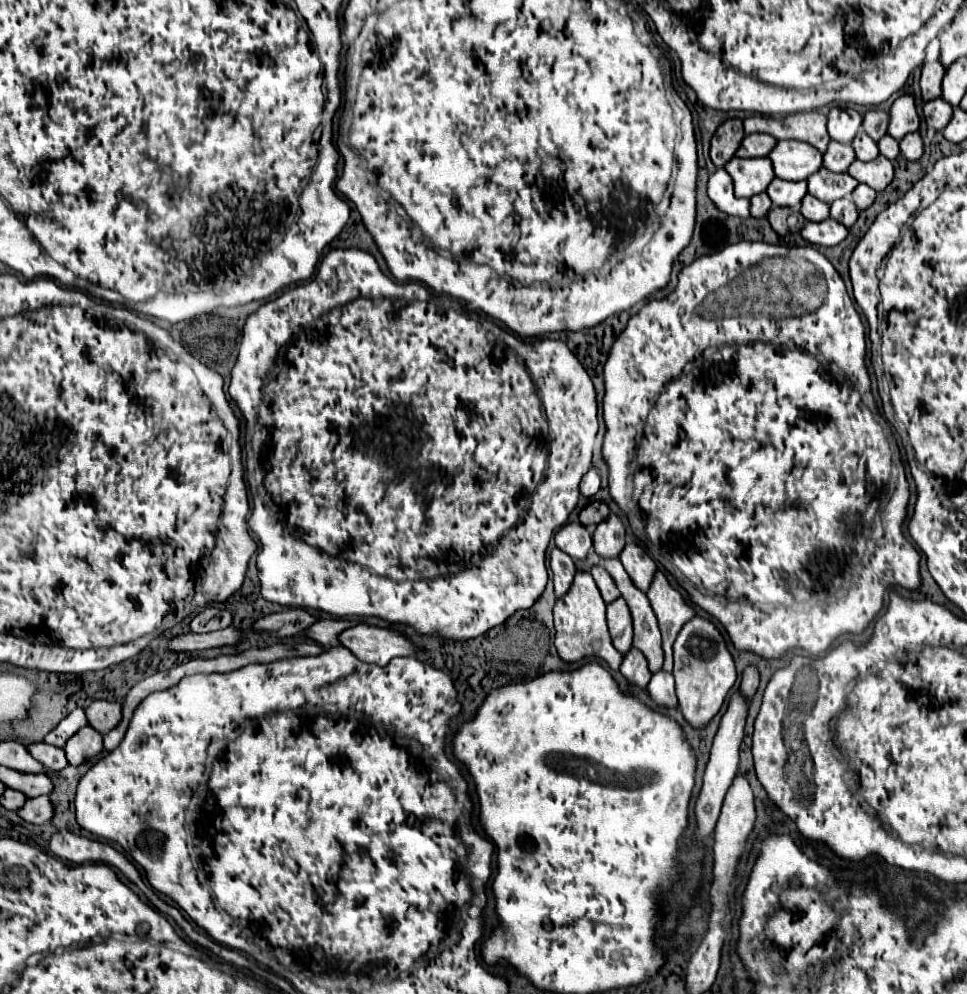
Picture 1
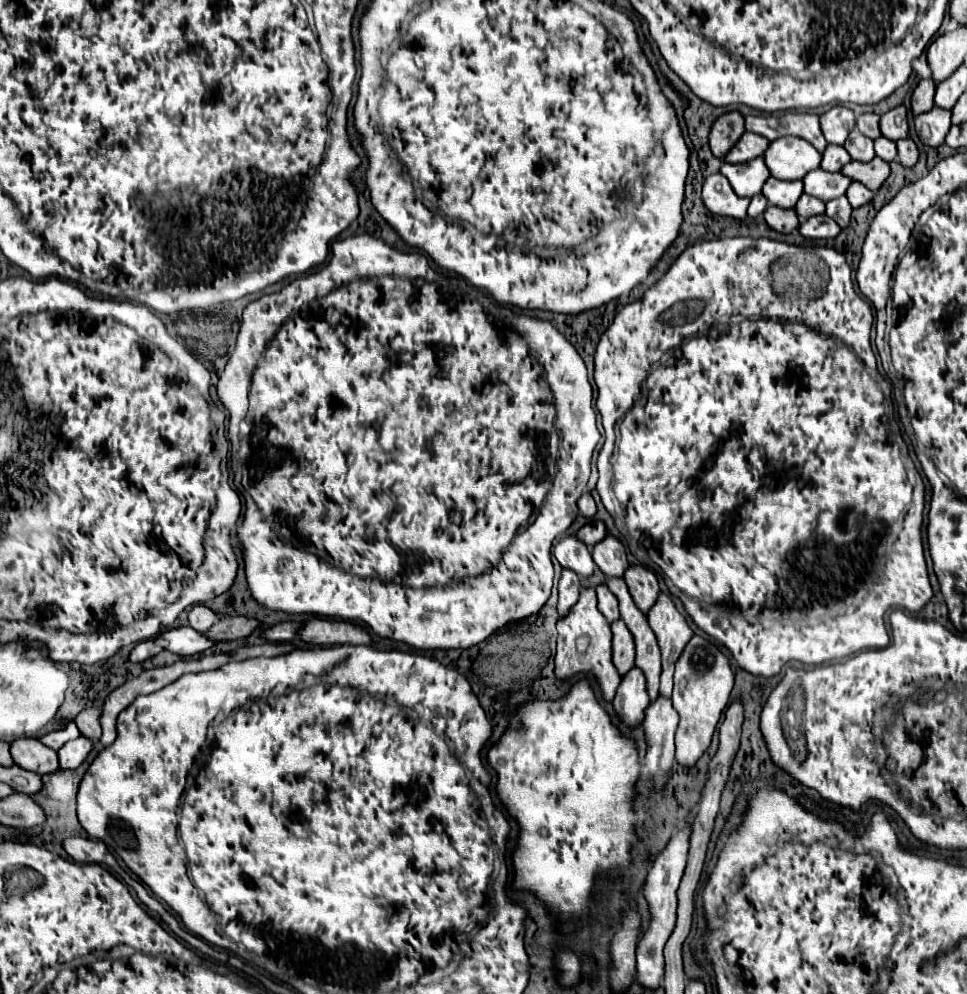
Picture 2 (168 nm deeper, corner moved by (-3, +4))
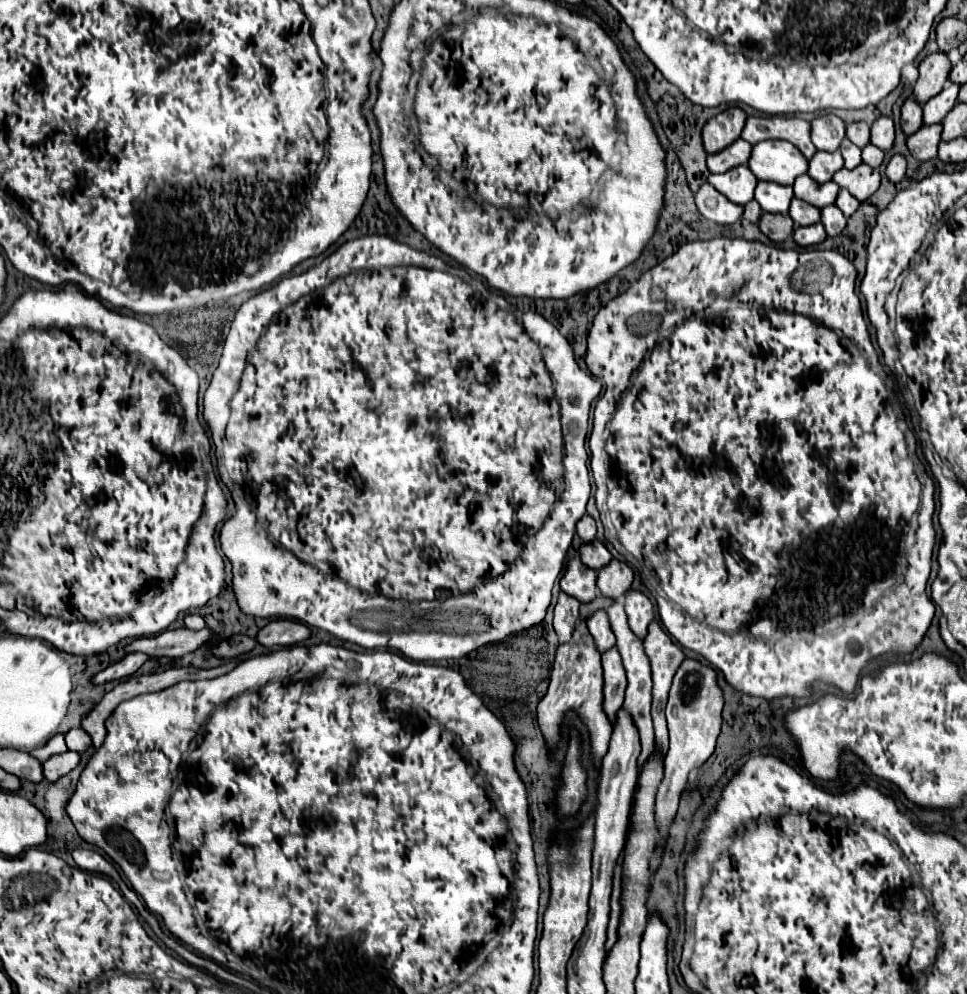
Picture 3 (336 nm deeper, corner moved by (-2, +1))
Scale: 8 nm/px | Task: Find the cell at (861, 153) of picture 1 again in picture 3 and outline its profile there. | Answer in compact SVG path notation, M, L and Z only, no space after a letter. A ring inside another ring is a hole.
M844 138L844 140L842 140L840 154L842 154L842 158L844 158L844 166L846 166L848 170L850 170L850 168L856 168L858 164L862 164L862 158L860 158L862 150L860 150L858 146L854 146L848 138Z

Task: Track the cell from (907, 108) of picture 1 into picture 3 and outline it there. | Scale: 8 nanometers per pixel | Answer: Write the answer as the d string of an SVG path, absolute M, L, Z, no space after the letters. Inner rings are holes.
M878 118L870 126L870 144L888 152L894 144L894 122L892 118Z

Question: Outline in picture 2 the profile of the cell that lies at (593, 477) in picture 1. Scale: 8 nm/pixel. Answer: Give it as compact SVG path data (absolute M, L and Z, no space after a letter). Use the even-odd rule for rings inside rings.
M583 493L581 499L579 499L579 511L583 517L593 517L595 515L595 501L591 497L591 493Z

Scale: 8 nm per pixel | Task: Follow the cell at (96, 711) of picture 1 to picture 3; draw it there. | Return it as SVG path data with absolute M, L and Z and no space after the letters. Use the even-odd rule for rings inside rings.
M72 728L64 738L66 738L68 750L74 750L74 752L78 752L78 754L86 752L86 750L92 746L90 736L88 736L82 728Z

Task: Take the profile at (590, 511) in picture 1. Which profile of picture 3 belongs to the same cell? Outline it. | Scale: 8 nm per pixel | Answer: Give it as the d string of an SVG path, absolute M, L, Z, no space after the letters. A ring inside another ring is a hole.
M594 540L594 542L584 544L580 548L580 560L582 560L584 566L588 566L588 568L592 568L592 570L598 572L598 570L602 570L604 566L610 564L612 554L606 550L606 546L602 542Z

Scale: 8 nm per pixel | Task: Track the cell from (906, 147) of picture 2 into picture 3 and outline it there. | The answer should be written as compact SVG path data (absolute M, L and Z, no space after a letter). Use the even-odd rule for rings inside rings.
M900 154L892 156L892 160L890 160L888 166L886 166L886 176L888 176L888 180L890 180L890 182L900 182L900 180L904 178L904 174L906 174L906 160L904 160Z

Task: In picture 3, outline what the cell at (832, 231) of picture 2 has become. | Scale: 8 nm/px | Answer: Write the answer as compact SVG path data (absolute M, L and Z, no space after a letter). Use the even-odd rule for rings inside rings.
M812 224L812 226L796 226L794 228L794 242L798 246L814 246L826 240L826 230L822 224Z

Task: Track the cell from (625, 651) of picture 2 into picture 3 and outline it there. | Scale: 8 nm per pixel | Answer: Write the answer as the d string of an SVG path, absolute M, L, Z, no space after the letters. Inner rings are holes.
M616 648L602 654L602 670L604 670L604 710L606 716L610 718L610 724L614 724L614 718L622 708L626 690L626 674Z

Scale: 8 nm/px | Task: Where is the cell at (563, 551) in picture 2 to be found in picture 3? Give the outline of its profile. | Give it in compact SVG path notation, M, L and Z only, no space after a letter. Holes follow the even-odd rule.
M578 558L570 560L562 580L560 580L560 590L564 594L574 596L580 604L592 602L596 598L596 572L582 566Z

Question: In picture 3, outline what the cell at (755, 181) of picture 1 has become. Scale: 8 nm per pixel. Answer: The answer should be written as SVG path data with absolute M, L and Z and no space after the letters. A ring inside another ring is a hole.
M736 166L724 174L710 174L708 182L720 190L728 200L744 206L754 198L754 188L758 184L756 176L750 172L748 166Z

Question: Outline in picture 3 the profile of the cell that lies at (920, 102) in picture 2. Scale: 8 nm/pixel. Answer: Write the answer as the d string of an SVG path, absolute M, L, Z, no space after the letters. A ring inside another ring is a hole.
M910 96L904 106L902 106L902 118L900 118L900 126L902 126L902 132L906 136L914 134L920 130L922 126L922 106Z

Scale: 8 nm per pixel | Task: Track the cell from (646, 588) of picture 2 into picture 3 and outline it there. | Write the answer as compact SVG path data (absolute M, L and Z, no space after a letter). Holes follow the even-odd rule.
M628 592L624 600L624 610L630 630L638 638L644 638L648 634L648 624L654 620L654 606L650 598L644 596L642 592Z

